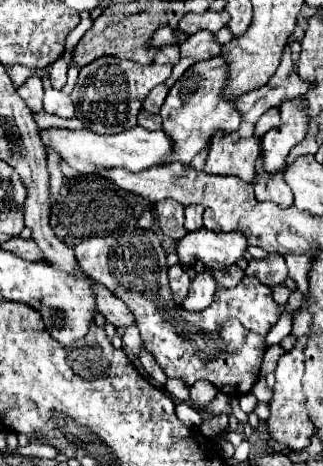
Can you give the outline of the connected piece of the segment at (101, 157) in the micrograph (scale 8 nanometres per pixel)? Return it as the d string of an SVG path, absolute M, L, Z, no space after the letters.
M143 127L129 129L127 133L117 135L97 135L87 129L39 129L41 141L45 149L53 149L63 161L67 161L77 173L89 175L103 169L115 169L123 167L127 171L143 171L147 167L163 163L163 157L171 151L171 139L161 131L147 131Z

